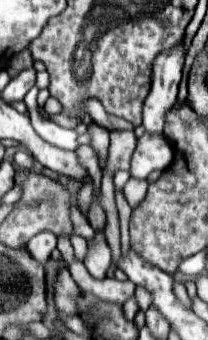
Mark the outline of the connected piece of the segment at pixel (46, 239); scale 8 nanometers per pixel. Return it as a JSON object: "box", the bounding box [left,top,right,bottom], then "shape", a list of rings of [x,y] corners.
{"box":[26,231,56,263],"shape":[[[48,231],[38,233],[36,237],[32,237],[32,241],[28,241],[26,247],[36,261],[46,263],[50,259],[50,251],[56,247],[56,235],[48,233]]]}

